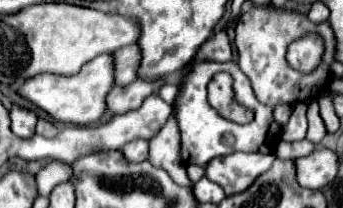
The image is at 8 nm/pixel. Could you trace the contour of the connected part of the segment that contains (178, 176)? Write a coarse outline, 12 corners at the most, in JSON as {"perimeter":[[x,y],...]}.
{"perimeter":[[177,121],[149,141],[153,165],[179,185],[193,185],[179,157]]}

